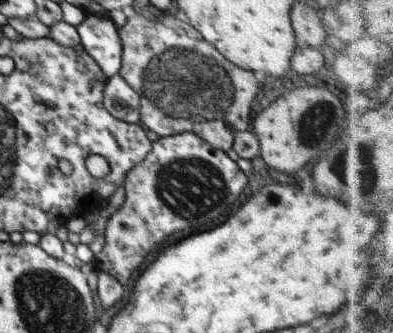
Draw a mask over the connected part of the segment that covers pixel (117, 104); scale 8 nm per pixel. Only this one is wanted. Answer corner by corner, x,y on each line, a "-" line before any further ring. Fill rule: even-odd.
119,74
108,77
103,103
114,118
132,124
140,123
139,94

